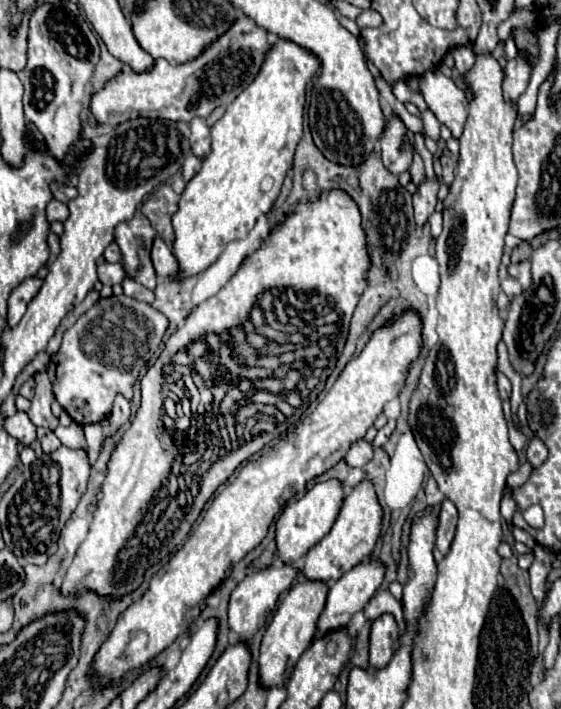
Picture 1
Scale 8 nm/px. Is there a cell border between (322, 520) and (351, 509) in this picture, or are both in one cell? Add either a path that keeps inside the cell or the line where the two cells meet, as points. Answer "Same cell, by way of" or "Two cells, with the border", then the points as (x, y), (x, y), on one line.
Two cells, with the border (302, 560), (308, 553), (308, 550), (330, 532), (340, 513), (344, 498)

